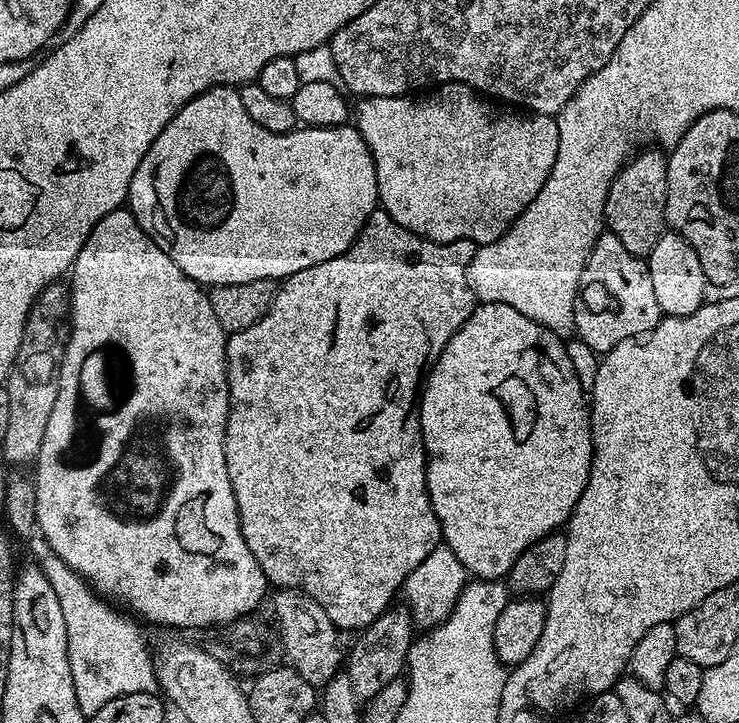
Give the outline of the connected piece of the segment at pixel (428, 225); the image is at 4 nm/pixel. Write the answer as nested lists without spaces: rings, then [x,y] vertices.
[[[441,84],[427,94],[366,96],[357,104],[360,105],[354,108],[354,126],[360,131],[361,138],[366,142],[376,167],[376,194],[379,207],[388,212],[390,218],[394,218],[394,222],[398,222],[398,226],[419,236],[424,236],[427,240],[433,240],[436,244],[468,240],[471,244],[479,246],[502,238],[502,234],[506,234],[506,230],[520,217],[522,210],[526,210],[526,206],[530,206],[530,202],[534,202],[538,190],[542,190],[546,178],[550,178],[550,170],[554,170],[554,158],[558,158],[556,116],[547,116],[541,112],[527,110],[509,110],[507,107],[485,98],[475,88],[465,84]]]

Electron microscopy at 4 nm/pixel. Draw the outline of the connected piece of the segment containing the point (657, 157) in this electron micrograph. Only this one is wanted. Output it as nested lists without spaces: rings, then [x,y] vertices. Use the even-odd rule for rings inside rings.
[[[640,150],[629,159],[614,178],[604,203],[604,222],[607,231],[614,233],[618,242],[630,254],[646,258],[654,250],[658,238],[666,231],[664,203],[666,202],[666,170],[668,157],[660,150]]]

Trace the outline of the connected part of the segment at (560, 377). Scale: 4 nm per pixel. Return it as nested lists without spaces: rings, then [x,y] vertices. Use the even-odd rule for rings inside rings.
[[[506,302],[477,303],[470,318],[466,318],[466,322],[454,334],[454,338],[446,342],[438,362],[434,362],[422,385],[420,429],[424,435],[424,455],[428,461],[428,497],[440,523],[443,543],[450,550],[454,550],[454,554],[458,554],[458,562],[462,562],[469,577],[477,580],[500,580],[507,577],[514,562],[518,562],[518,554],[522,554],[522,550],[567,525],[578,498],[582,498],[582,490],[586,490],[592,465],[592,413],[589,397],[579,384],[565,345],[565,341],[546,330],[546,326],[526,318],[526,314],[518,314],[518,310],[514,310],[514,306],[506,306]]]

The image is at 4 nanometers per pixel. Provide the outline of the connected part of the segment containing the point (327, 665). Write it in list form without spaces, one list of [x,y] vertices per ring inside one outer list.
[[[281,588],[275,595],[272,608],[276,611],[276,624],[280,627],[280,644],[284,647],[285,658],[288,659],[285,660],[287,667],[302,674],[306,682],[310,682],[313,688],[320,690],[334,679],[342,668],[342,648],[340,652],[339,646],[336,645],[338,629],[334,626],[334,622],[330,622],[330,618],[326,618],[326,610],[322,610],[322,606],[318,606],[318,602],[314,602],[314,598],[310,598],[305,592],[295,588]]]

